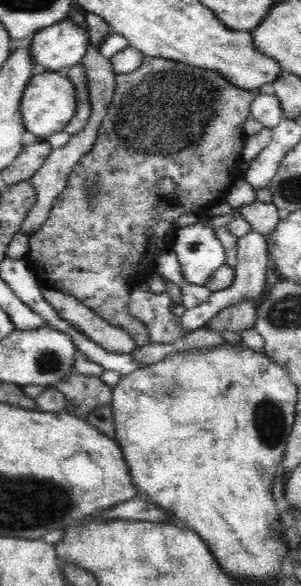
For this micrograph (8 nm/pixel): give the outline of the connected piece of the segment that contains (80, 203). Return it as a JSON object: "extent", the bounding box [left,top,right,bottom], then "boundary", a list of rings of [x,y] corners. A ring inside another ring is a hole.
{"extent":[25,55,258,348],"boundary":[[[145,55],[142,58],[141,66],[129,74],[116,74],[116,87],[113,98],[108,104],[105,118],[101,121],[98,135],[92,149],[85,154],[79,162],[72,168],[71,174],[67,180],[65,190],[55,199],[53,209],[49,212],[49,216],[45,219],[44,225],[37,233],[28,236],[29,250],[26,252],[25,262],[37,274],[37,278],[47,285],[50,289],[57,289],[73,298],[78,299],[80,305],[90,308],[96,312],[101,318],[104,318],[109,324],[117,326],[129,333],[129,336],[135,341],[136,348],[145,346],[152,342],[151,335],[147,331],[147,325],[135,315],[129,313],[129,296],[131,296],[131,288],[139,279],[145,279],[151,275],[156,268],[156,260],[172,248],[173,239],[179,222],[179,216],[183,214],[196,214],[203,216],[203,212],[209,209],[210,204],[225,199],[226,190],[239,178],[239,165],[242,163],[242,152],[245,146],[246,135],[242,130],[243,123],[251,118],[250,108],[253,99],[258,95],[258,90],[245,90],[237,87],[225,79],[217,70],[206,70],[205,68],[196,68],[188,66],[181,61],[167,59],[165,57],[150,57]],[[159,178],[170,178],[176,184],[176,192],[178,192],[178,201],[171,203],[167,199],[163,199],[157,191],[157,182]]]}

